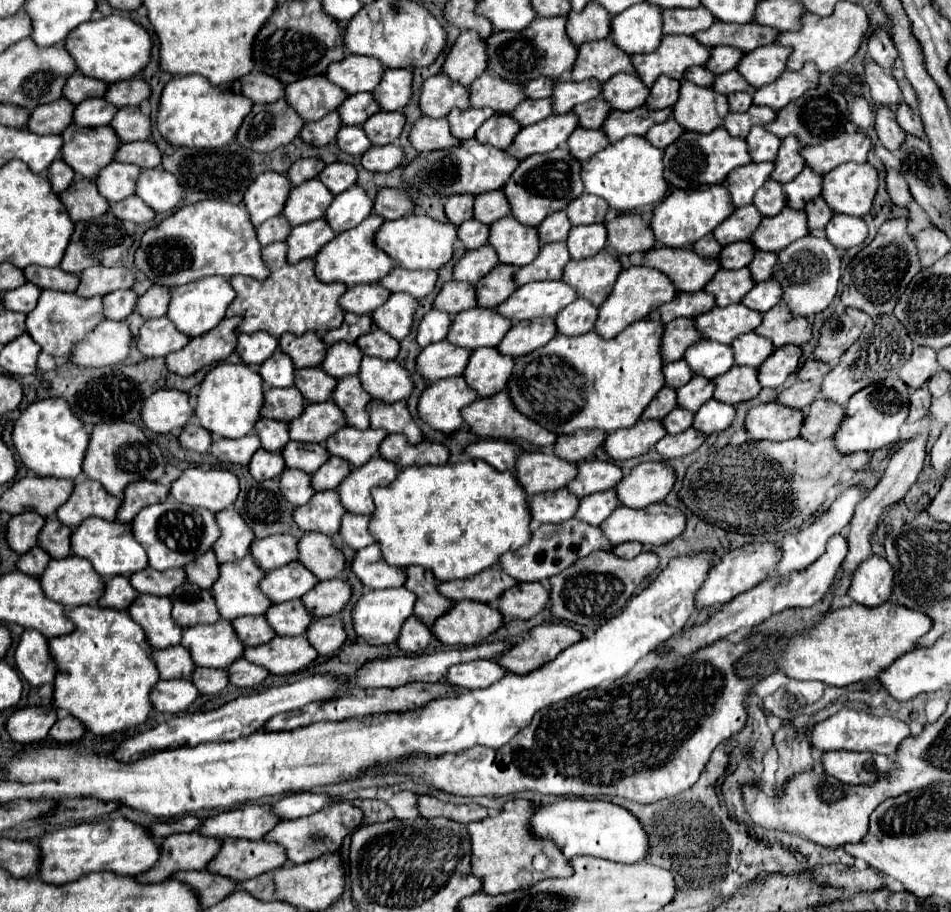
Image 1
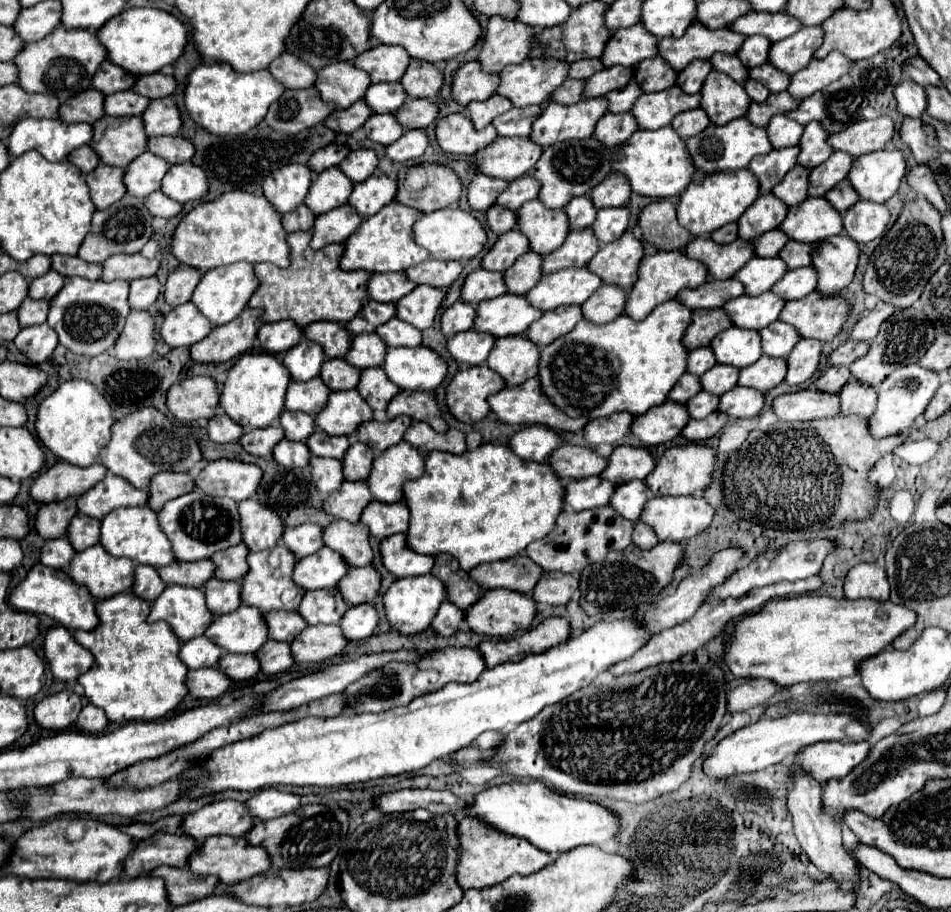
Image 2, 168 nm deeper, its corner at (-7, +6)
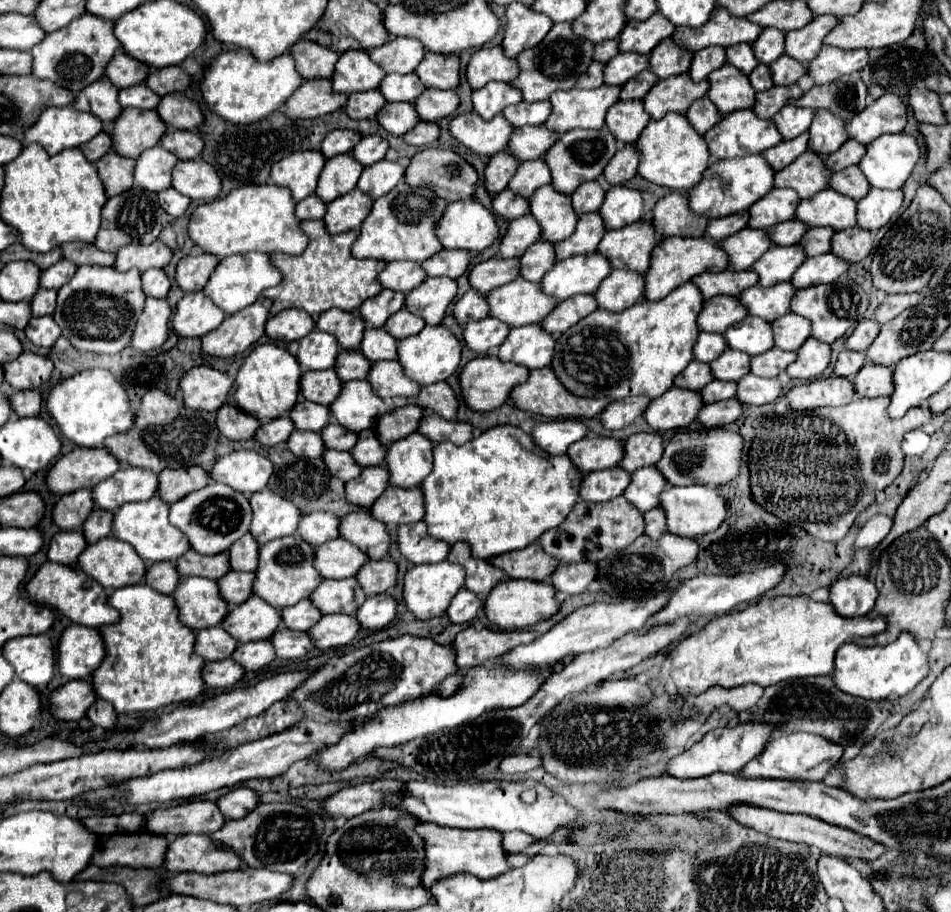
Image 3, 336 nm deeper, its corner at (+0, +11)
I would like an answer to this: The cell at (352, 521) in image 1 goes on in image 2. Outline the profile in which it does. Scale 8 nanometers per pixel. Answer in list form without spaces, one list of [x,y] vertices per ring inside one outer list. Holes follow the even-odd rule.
[[[371,501],[363,515],[361,523],[369,527],[369,533],[377,539],[385,539],[395,533],[405,533],[409,527],[409,509],[403,501],[397,503],[377,503]]]

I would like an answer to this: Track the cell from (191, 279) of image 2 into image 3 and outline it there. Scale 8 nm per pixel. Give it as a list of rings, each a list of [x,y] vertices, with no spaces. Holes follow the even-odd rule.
[[[198,254],[198,256],[184,256],[176,268],[176,282],[184,292],[198,292],[206,286],[214,266],[218,266],[220,258],[212,254]]]

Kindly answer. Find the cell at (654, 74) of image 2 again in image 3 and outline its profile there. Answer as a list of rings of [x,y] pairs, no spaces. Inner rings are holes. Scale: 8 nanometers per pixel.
[[[666,38],[652,50],[652,54],[650,54],[650,70],[660,80],[664,80],[664,78],[688,72],[692,56],[694,54],[690,50],[682,50],[682,46],[678,46],[674,42],[674,38]]]

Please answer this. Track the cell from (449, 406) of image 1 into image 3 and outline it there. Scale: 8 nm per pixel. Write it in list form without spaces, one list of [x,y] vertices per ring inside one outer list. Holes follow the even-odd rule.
[[[478,356],[478,358],[474,358],[472,362],[468,362],[464,366],[464,370],[460,374],[460,384],[462,384],[466,404],[476,412],[500,408],[508,400],[510,390],[514,390],[514,386],[526,382],[528,372],[530,370],[526,366],[518,366],[514,362],[502,362],[496,356]]]

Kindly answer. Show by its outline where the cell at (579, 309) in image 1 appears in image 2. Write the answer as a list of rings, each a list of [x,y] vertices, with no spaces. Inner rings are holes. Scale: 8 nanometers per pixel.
[[[601,285],[589,301],[585,301],[581,305],[583,309],[583,319],[603,325],[613,321],[615,317],[619,317],[625,309],[625,297],[627,293],[621,291],[619,287],[611,287],[611,285]]]

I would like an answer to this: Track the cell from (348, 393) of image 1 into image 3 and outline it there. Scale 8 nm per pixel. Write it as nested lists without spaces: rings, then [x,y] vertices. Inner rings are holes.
[[[382,360],[374,362],[370,376],[368,376],[374,392],[388,400],[394,396],[416,396],[418,390],[422,390],[422,384],[410,380],[398,360]]]

